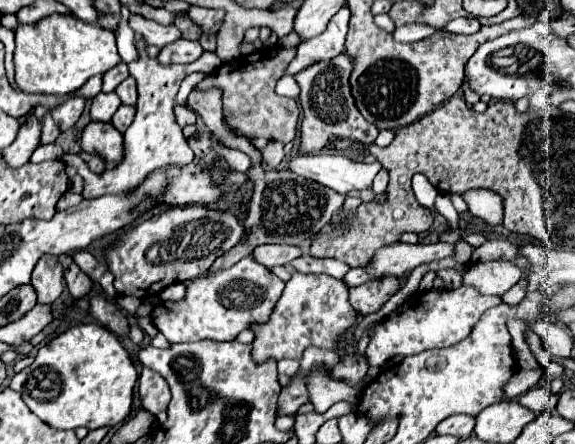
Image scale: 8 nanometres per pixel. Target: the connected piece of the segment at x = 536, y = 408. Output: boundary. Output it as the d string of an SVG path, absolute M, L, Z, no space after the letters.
M548 386L532 388L526 394L522 394L518 400L520 400L522 406L526 406L528 410L532 410L534 414L548 412L548 410L552 410L558 404L558 396L554 396Z

